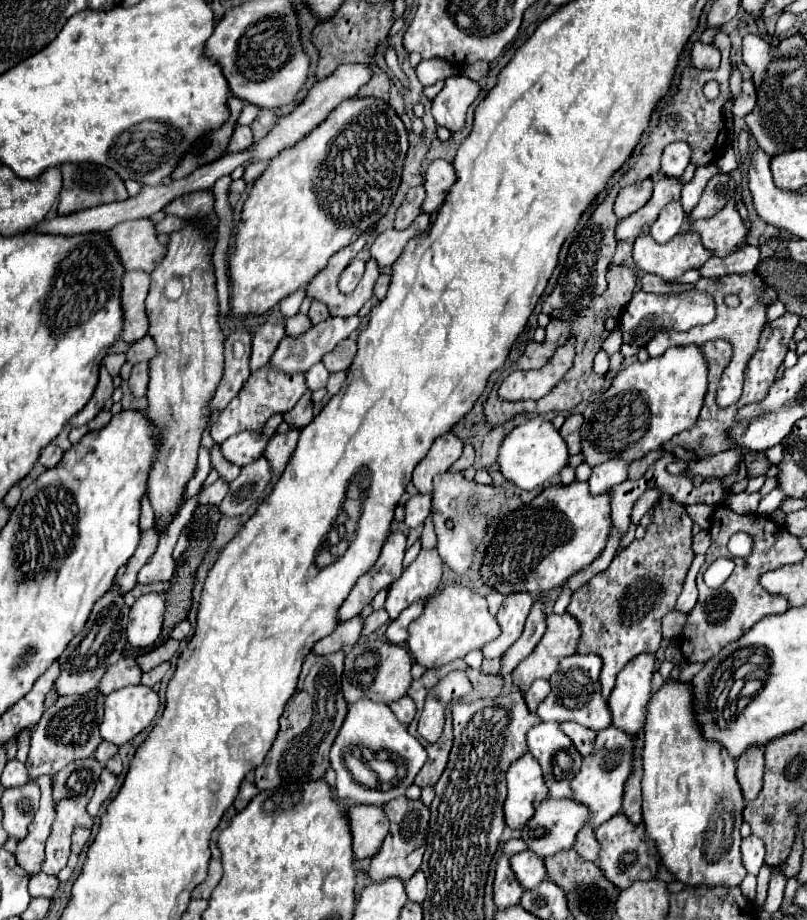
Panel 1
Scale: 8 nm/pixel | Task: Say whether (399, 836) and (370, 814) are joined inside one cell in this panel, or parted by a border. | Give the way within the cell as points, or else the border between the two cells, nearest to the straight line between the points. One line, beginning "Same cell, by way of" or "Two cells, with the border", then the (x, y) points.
Two cells, with the border (371, 860), (380, 850), (384, 839), (390, 832), (389, 819), (383, 806)

